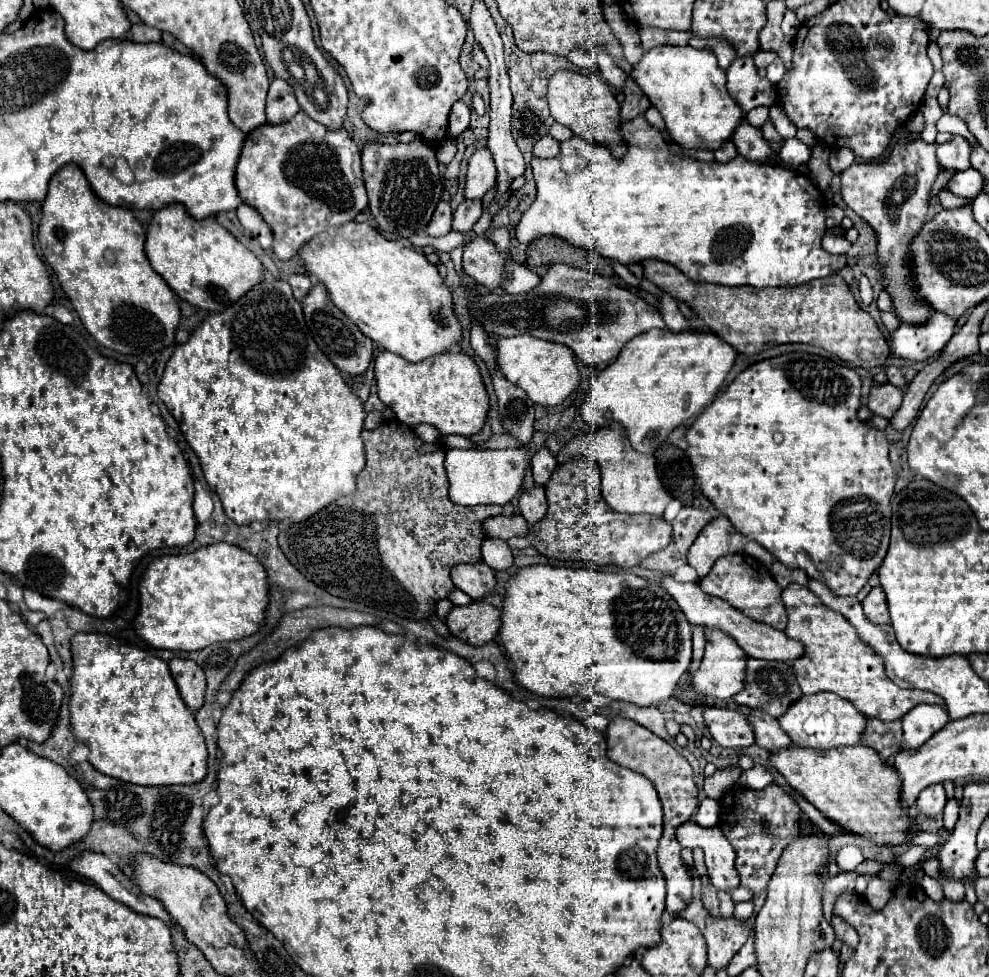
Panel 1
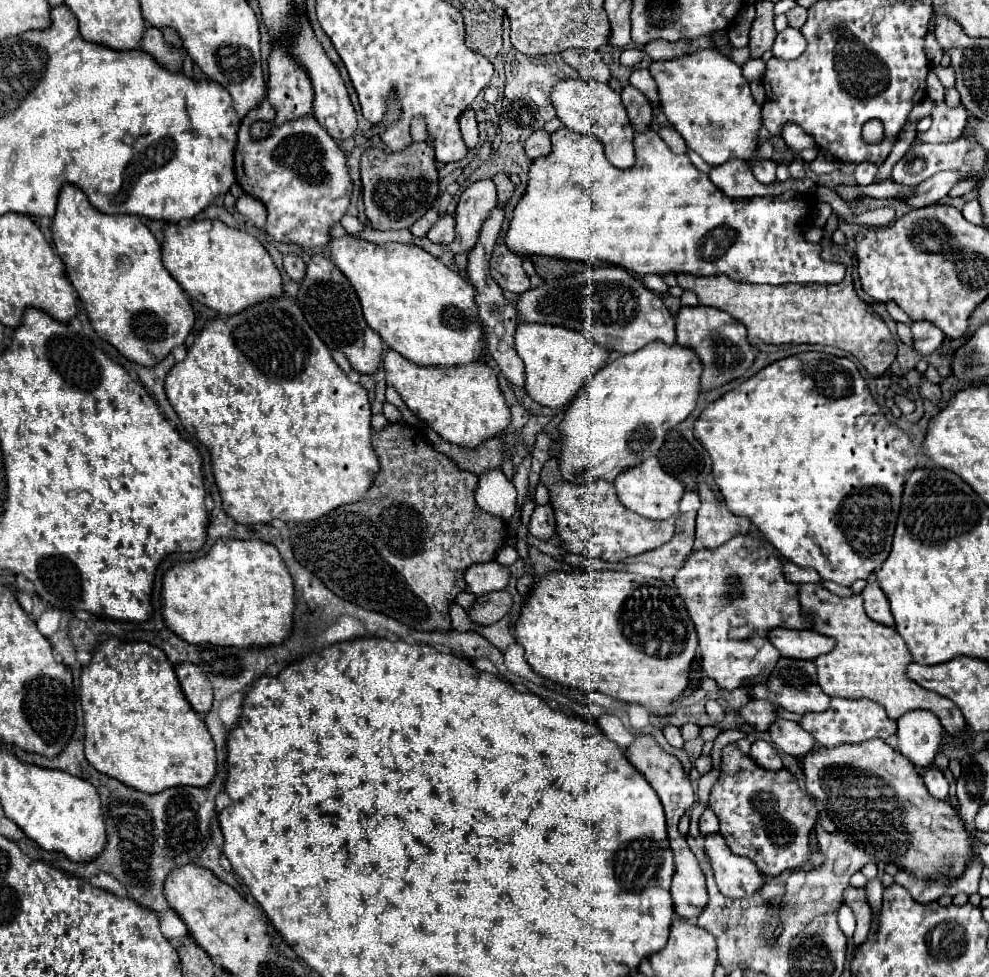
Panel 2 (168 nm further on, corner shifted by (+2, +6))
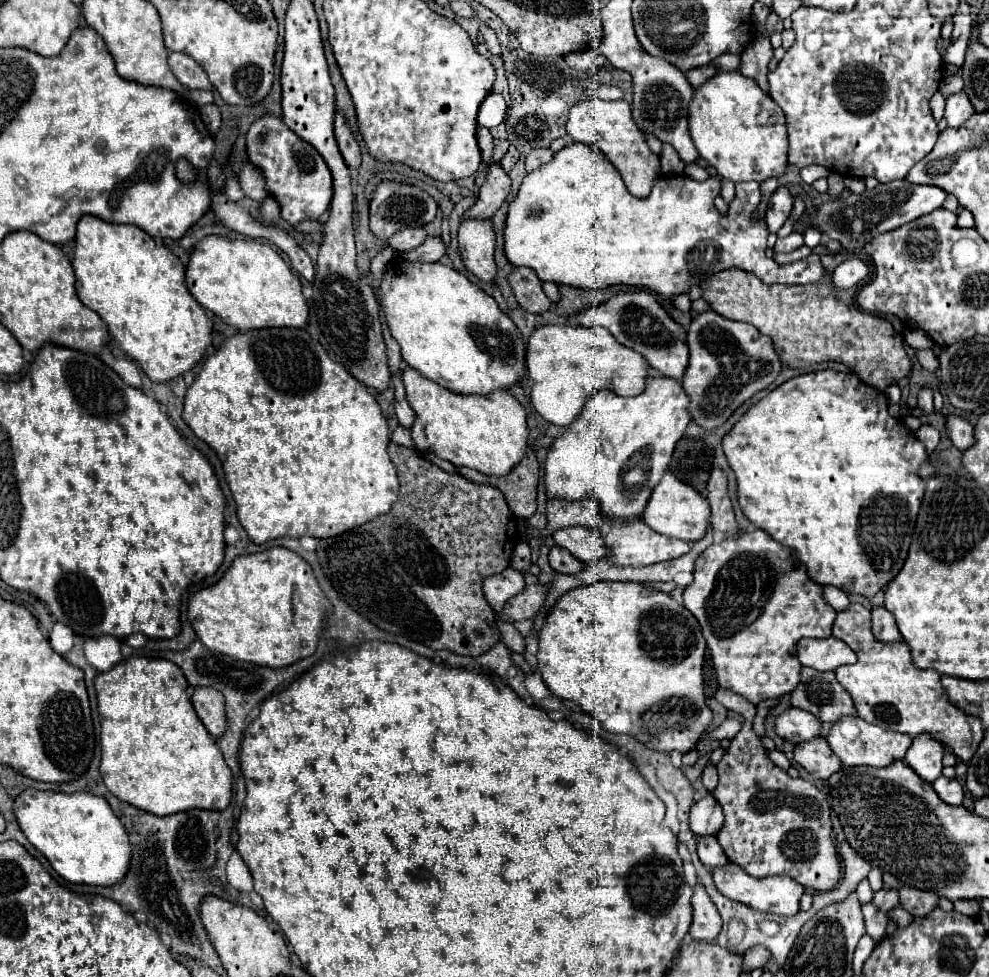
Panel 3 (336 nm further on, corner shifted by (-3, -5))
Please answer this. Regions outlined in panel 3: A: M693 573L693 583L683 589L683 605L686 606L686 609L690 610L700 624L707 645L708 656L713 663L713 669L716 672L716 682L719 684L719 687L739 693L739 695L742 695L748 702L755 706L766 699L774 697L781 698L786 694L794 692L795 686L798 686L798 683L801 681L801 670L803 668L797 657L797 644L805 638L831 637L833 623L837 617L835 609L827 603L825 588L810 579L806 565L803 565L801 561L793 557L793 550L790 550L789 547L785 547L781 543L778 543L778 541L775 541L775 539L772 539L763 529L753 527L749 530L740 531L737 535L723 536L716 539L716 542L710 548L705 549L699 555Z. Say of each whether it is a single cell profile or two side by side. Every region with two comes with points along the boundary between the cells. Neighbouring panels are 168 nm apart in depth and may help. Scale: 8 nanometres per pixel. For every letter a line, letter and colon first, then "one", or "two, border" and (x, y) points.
A: one

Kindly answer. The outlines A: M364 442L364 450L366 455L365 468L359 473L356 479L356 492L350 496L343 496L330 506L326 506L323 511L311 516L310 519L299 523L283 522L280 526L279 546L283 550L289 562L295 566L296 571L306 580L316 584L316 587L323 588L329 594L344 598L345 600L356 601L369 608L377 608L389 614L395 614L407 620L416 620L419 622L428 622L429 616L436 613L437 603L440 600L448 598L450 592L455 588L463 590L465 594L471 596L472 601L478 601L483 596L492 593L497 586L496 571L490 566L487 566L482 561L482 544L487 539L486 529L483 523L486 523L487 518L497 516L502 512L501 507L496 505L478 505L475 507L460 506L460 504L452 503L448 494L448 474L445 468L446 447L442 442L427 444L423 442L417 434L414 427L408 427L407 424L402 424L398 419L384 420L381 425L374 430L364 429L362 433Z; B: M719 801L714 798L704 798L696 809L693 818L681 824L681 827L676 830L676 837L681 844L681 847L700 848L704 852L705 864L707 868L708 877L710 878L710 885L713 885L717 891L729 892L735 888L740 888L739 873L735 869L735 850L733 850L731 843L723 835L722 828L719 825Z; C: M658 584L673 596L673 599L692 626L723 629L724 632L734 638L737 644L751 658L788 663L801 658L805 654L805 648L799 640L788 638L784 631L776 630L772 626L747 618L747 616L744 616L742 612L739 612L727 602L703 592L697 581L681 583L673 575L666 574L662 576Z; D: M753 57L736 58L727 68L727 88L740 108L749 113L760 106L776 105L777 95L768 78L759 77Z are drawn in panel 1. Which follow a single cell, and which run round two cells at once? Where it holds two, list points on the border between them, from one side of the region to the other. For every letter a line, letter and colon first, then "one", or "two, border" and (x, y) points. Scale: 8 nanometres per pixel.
A: two, border (481, 561), (476, 563), (458, 563), (450, 571), (451, 581), (456, 587)
B: two, border (693, 818), (702, 827), (718, 825)
C: one
D: one

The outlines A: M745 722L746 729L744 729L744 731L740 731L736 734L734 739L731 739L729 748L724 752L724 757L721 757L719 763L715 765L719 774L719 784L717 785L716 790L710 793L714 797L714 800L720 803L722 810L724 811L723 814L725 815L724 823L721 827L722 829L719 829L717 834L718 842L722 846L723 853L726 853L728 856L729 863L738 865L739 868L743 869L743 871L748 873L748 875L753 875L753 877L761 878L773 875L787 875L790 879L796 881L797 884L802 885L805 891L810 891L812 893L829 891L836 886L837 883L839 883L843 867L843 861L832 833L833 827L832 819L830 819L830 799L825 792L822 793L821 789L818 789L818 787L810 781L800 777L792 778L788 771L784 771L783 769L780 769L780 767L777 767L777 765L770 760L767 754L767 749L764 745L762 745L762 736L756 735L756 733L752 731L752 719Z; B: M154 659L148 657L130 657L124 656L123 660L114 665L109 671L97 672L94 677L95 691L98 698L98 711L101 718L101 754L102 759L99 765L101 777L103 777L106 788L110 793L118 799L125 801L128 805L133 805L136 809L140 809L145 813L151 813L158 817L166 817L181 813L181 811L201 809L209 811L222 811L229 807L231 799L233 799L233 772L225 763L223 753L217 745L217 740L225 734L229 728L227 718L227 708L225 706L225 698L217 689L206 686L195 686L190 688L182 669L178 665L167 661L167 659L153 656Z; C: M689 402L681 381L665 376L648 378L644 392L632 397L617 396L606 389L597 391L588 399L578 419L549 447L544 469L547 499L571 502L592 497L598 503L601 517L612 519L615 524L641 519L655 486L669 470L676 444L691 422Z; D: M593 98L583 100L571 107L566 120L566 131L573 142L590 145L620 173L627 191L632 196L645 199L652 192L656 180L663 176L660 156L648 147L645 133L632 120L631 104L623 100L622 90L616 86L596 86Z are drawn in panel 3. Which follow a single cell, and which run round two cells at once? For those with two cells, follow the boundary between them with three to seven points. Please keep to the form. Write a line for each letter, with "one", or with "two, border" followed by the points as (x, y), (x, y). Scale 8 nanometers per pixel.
A: one
B: two, border (191, 689), (191, 705), (205, 729), (216, 740)
C: one
D: two, border (594, 97), (609, 101), (622, 99)

